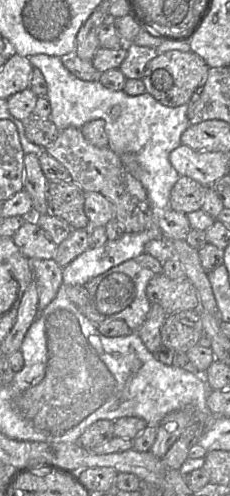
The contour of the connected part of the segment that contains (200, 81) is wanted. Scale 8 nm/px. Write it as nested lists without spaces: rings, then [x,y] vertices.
[[[169,50],[149,61],[141,80],[146,93],[165,106],[177,107],[186,105],[192,100],[206,82],[209,69],[207,63],[193,52]]]

